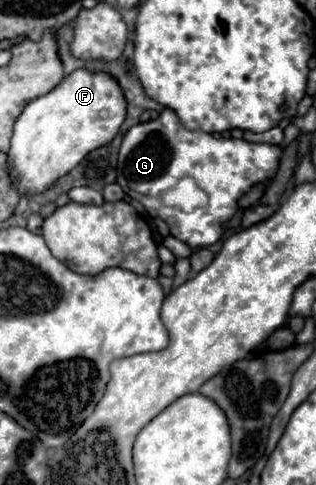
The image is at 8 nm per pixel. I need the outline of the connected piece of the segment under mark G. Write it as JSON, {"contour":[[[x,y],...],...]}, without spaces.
{"contour":[[[165,109],[157,119],[147,121],[147,123],[139,123],[133,125],[121,143],[119,149],[119,163],[117,163],[117,183],[125,189],[125,193],[139,193],[141,197],[145,197],[151,203],[151,211],[157,213],[157,207],[161,207],[161,193],[165,193],[167,189],[175,187],[179,179],[183,177],[193,177],[197,181],[197,185],[209,195],[209,203],[203,209],[195,209],[191,213],[183,213],[177,211],[177,215],[167,217],[167,225],[171,229],[171,235],[181,239],[183,243],[187,243],[191,249],[201,249],[201,247],[209,247],[215,241],[219,241],[219,237],[223,235],[223,223],[227,219],[233,217],[233,213],[237,211],[237,199],[241,195],[245,195],[247,191],[251,191],[251,187],[259,185],[259,183],[267,183],[277,175],[279,169],[279,159],[281,159],[281,147],[277,145],[265,145],[265,143],[249,143],[245,139],[223,139],[223,137],[215,137],[211,133],[205,131],[191,131],[185,129],[179,121],[179,117],[171,111]]]}

